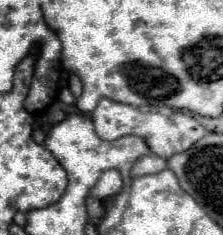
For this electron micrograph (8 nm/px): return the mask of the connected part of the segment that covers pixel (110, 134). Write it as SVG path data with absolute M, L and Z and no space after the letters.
M103 98L97 104L97 108L91 112L91 120L93 120L95 132L97 132L97 136L101 140L117 140L121 136L135 134L135 136L141 136L149 144L153 154L157 154L157 156L161 156L165 160L171 158L173 154L189 150L207 132L201 126L201 122L195 116L191 116L191 114L173 112L171 116L165 116L161 112L139 112L139 108L135 108L135 106L113 102L109 98Z

